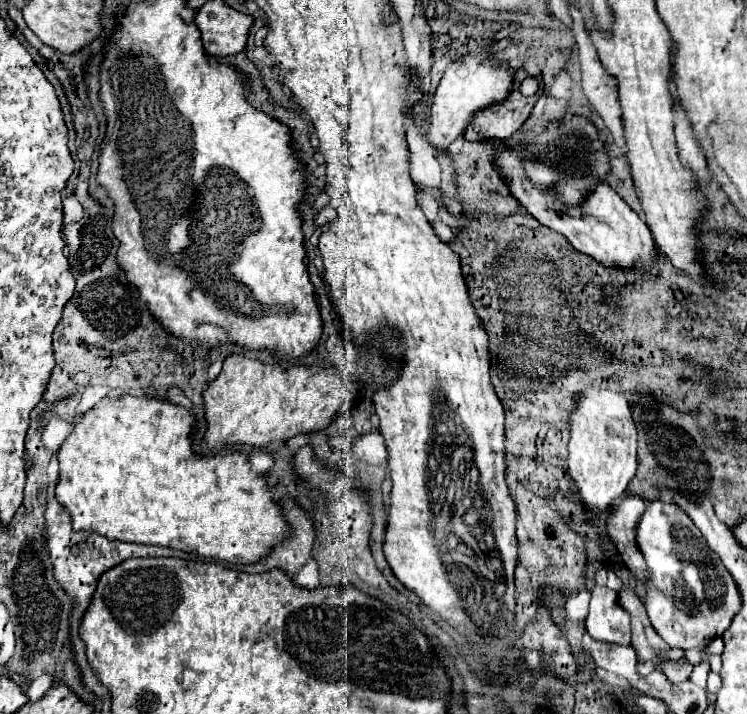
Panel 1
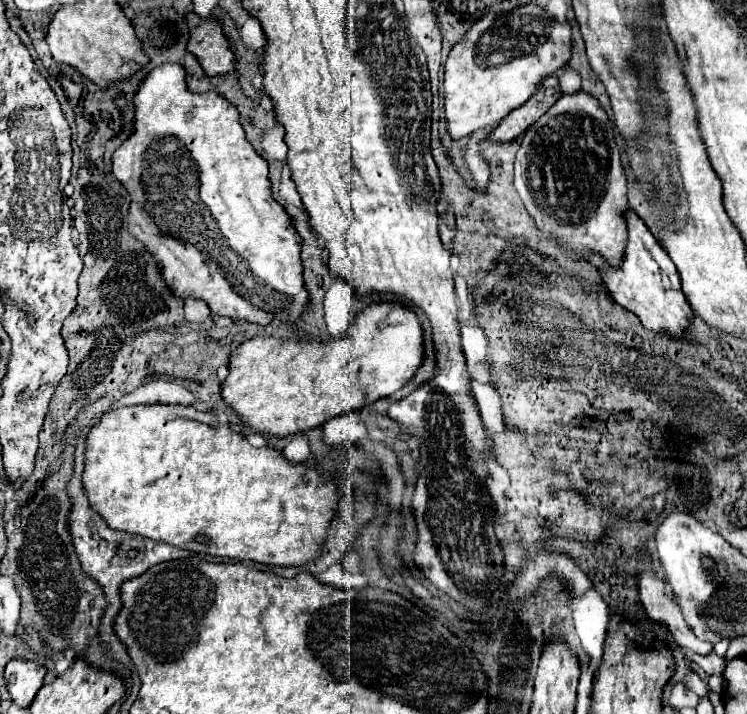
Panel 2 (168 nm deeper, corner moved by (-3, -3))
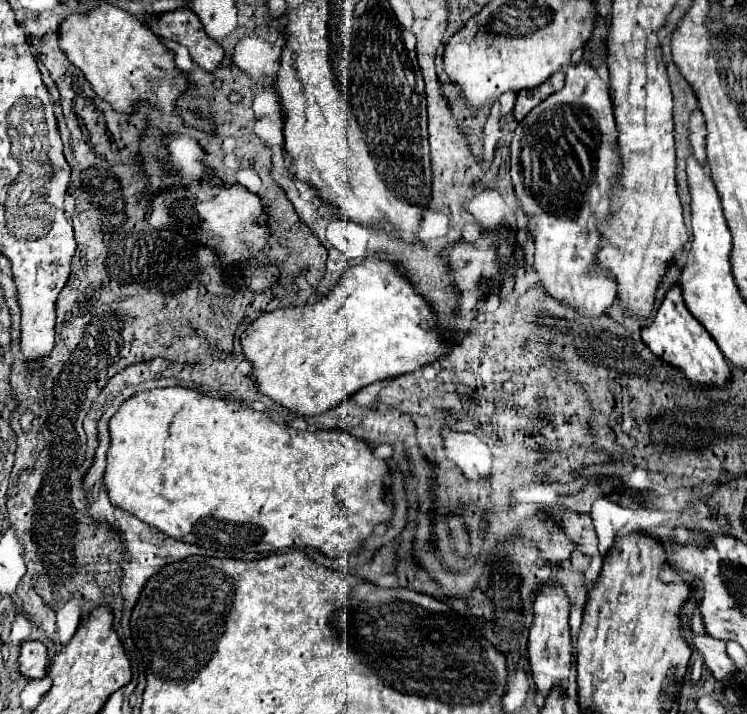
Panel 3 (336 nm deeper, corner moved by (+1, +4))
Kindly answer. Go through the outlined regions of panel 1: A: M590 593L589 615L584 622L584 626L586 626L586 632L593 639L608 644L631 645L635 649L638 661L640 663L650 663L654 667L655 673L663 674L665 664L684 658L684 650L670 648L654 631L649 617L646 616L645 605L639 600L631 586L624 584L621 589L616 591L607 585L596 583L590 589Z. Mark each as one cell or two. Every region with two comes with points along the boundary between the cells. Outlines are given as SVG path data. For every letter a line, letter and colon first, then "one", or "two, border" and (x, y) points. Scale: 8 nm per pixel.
A: two, border (618, 591), (617, 601), (628, 613), (629, 617), (630, 644)

